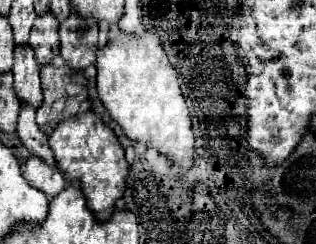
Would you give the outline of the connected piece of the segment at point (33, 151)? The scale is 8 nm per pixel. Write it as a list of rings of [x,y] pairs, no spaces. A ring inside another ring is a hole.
[[[22,106],[20,116],[18,116],[18,138],[22,140],[24,148],[28,148],[30,156],[38,156],[50,166],[56,160],[54,160],[54,154],[52,154],[52,150],[48,146],[48,138],[46,138],[46,134],[40,132],[34,116],[36,116],[34,108]]]

